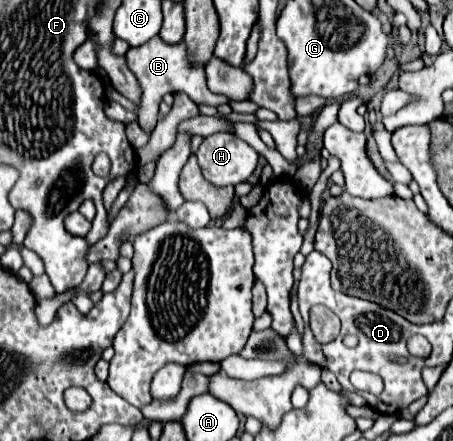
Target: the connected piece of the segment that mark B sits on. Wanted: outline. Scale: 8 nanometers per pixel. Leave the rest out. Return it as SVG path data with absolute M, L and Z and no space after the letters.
M155 36L147 44L141 44L139 48L129 48L125 58L127 58L129 70L135 74L135 78L139 80L139 86L141 86L141 112L139 112L137 120L139 120L139 126L143 128L143 132L147 132L147 134L151 134L155 130L159 102L162 101L163 96L166 94L185 92L195 104L219 106L219 104L229 102L227 96L215 94L215 92L211 92L207 88L203 66L199 66L199 64L193 66L191 64L189 54L187 54L187 46L183 42L171 46L171 44L163 42L159 36Z

